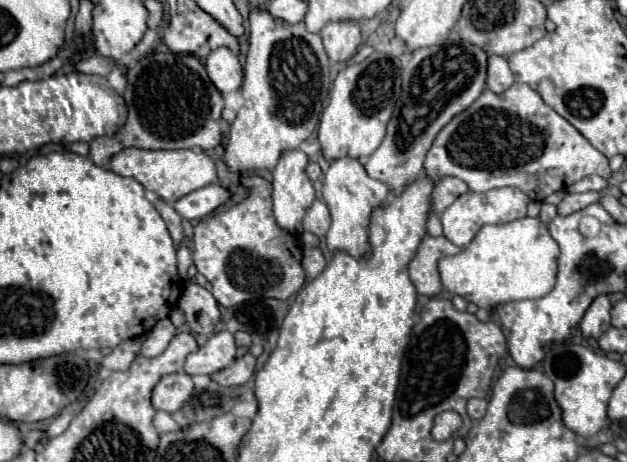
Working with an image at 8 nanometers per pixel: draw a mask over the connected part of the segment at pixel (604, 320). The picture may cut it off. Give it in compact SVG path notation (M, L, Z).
M599 295L591 307L587 309L585 317L581 319L581 333L585 339L593 337L593 339L599 339L601 333L605 333L605 329L611 327L611 303L609 303L609 297L607 295Z

